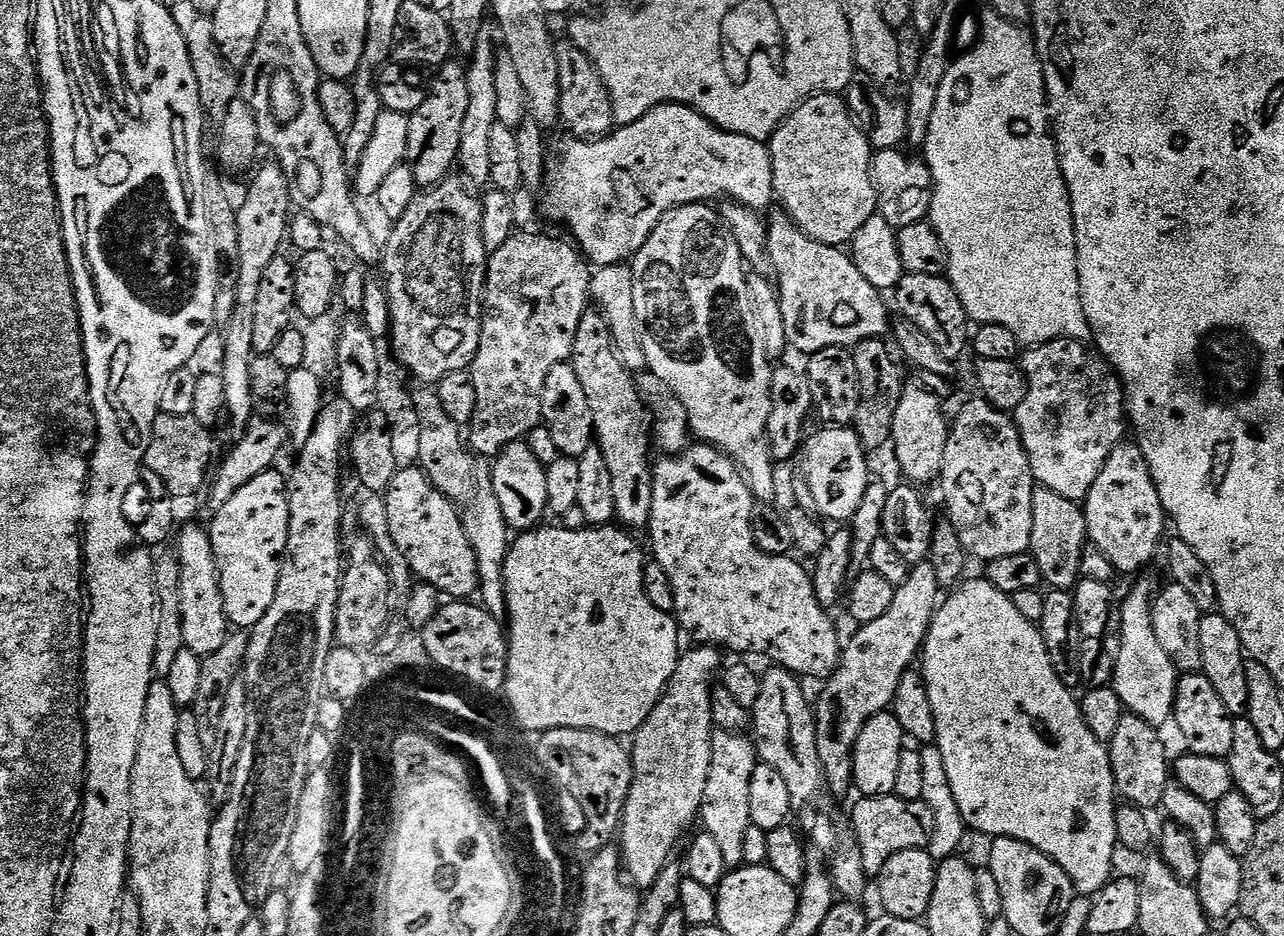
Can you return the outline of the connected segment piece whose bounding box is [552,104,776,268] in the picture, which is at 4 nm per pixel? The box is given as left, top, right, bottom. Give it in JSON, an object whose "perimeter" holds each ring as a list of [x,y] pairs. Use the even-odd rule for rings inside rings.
{"perimeter":[[[660,104],[654,110],[650,110],[642,118],[638,118],[632,124],[617,127],[606,136],[599,138],[572,138],[564,148],[564,157],[560,160],[560,177],[556,180],[556,185],[552,188],[552,208],[556,211],[556,216],[560,220],[568,223],[568,228],[572,231],[571,239],[578,245],[579,251],[593,265],[605,268],[611,264],[623,264],[631,261],[639,252],[645,242],[650,238],[650,234],[658,226],[658,222],[672,208],[681,208],[687,204],[702,204],[712,202],[715,196],[736,200],[739,204],[745,204],[757,210],[764,210],[768,203],[774,200],[774,178],[776,177],[776,166],[772,163],[772,149],[763,140],[755,140],[742,134],[724,132],[717,128],[705,118],[701,112],[696,112],[685,104]]]}

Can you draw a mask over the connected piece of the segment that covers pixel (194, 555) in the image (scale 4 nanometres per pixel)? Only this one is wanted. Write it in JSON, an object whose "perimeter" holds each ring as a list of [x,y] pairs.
{"perimeter":[[[188,524],[178,532],[178,559],[182,570],[180,605],[182,606],[182,638],[184,646],[201,658],[214,654],[230,634],[230,625],[222,602],[220,575],[212,549],[212,538],[207,527]]]}

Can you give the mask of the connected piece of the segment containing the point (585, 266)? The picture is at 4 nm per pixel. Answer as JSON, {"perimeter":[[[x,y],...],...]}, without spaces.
{"perimeter":[[[532,230],[513,232],[512,237],[506,242],[502,242],[502,246],[498,246],[498,250],[491,253],[488,258],[488,282],[484,285],[484,320],[480,323],[480,345],[476,351],[476,357],[472,359],[470,365],[470,371],[474,378],[474,390],[478,393],[478,406],[474,410],[474,418],[470,425],[470,447],[473,453],[480,455],[481,452],[482,455],[489,456],[489,458],[499,456],[503,448],[523,441],[528,433],[541,427],[544,415],[542,390],[546,386],[546,378],[550,375],[550,370],[554,370],[554,366],[567,364],[571,361],[574,338],[578,338],[578,324],[582,322],[584,313],[590,308],[593,269],[590,267],[589,261],[567,239],[565,239],[566,241],[555,240],[552,236],[543,236],[540,232],[528,231]]]}

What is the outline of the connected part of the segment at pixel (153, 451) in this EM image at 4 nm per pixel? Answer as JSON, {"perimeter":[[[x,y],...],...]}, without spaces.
{"perimeter":[[[157,416],[154,426],[152,427],[152,441],[148,447],[146,457],[146,468],[153,472],[166,487],[173,497],[192,496],[204,484],[204,479],[208,476],[208,467],[212,464],[212,451],[215,450],[216,444],[212,441],[213,433],[190,416]]]}

